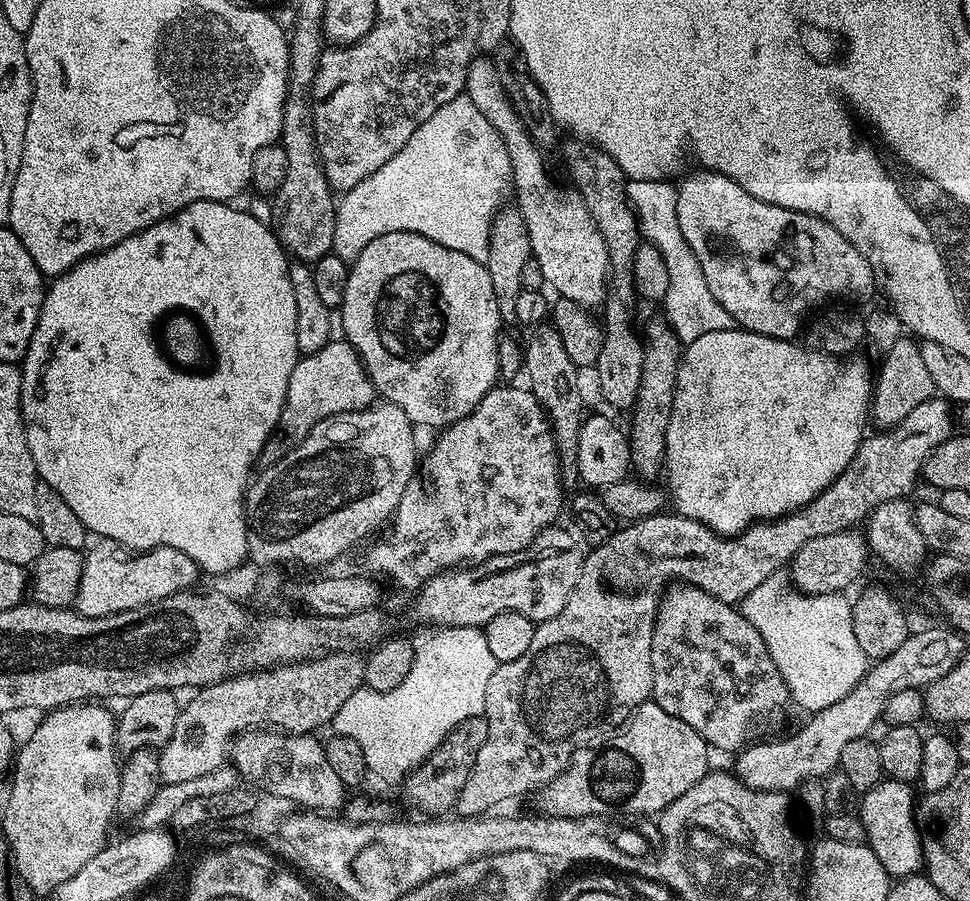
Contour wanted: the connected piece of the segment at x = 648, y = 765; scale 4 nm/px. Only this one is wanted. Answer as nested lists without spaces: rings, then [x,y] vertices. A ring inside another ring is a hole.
[[[646,703],[638,706],[631,720],[623,725],[622,733],[624,737],[617,742],[616,748],[600,748],[604,746],[593,746],[590,748],[577,748],[576,753],[572,755],[572,761],[564,767],[564,772],[558,774],[550,783],[544,785],[542,795],[544,795],[543,811],[549,816],[605,816],[611,818],[624,818],[622,816],[648,816],[659,814],[673,804],[678,798],[682,798],[682,794],[686,794],[686,790],[690,790],[690,786],[694,786],[700,779],[707,776],[710,771],[708,765],[708,752],[710,746],[698,734],[698,730],[690,730],[690,726],[686,726],[686,722],[682,722],[682,718],[674,718],[674,714],[666,714],[666,710],[662,710],[662,706],[654,703]]]

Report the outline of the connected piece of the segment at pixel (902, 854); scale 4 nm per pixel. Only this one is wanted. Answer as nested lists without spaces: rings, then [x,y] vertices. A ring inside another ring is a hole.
[[[885,778],[863,793],[858,804],[858,815],[866,830],[866,843],[892,878],[915,876],[924,866],[918,827],[918,796],[912,790],[912,784]]]

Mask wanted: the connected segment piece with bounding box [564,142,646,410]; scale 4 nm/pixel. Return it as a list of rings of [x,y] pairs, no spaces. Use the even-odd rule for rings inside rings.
[[[572,142],[565,150],[568,159],[568,172],[572,175],[571,183],[580,197],[586,202],[602,238],[606,242],[608,263],[611,268],[608,282],[608,294],[602,306],[602,327],[604,341],[602,354],[598,354],[595,371],[600,371],[604,379],[604,396],[616,408],[631,410],[636,405],[638,386],[642,382],[645,341],[636,337],[632,329],[632,303],[637,303],[636,281],[632,279],[632,263],[636,251],[641,246],[642,237],[638,227],[636,213],[626,191],[626,177],[618,162],[610,158],[602,149],[587,142]]]

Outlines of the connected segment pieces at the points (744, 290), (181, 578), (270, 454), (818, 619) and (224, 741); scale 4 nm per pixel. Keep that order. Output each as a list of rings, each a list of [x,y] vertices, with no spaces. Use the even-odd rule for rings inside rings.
[[[696,170],[693,176],[679,181],[676,193],[678,226],[682,226],[690,250],[694,250],[698,262],[702,262],[702,274],[706,274],[710,294],[726,306],[733,322],[748,332],[795,341],[801,335],[804,315],[815,304],[831,296],[841,296],[844,300],[868,300],[878,292],[876,273],[867,258],[822,218],[762,202],[762,198],[746,194],[738,182],[720,172]]]
[[[100,538],[95,542],[97,544],[93,543],[84,556],[74,605],[75,611],[83,616],[102,618],[141,608],[179,592],[195,589],[196,579],[201,579],[200,567],[189,556],[182,554],[182,550],[149,548],[132,551],[113,540]]]
[[[333,338],[322,350],[309,356],[301,356],[290,374],[290,386],[286,390],[286,402],[282,406],[280,421],[272,431],[272,437],[260,452],[258,461],[261,469],[278,463],[294,446],[298,446],[322,422],[343,412],[360,412],[377,403],[376,387],[370,382],[368,372],[354,346],[343,338]]]
[[[778,571],[742,602],[744,617],[762,634],[770,658],[788,686],[791,703],[805,708],[805,713],[820,712],[838,698],[846,698],[864,677],[866,658],[854,638],[853,601],[846,597],[844,592],[801,594],[790,587],[789,577]]]
[[[359,651],[355,652],[330,652],[327,656],[319,656],[317,660],[303,660],[297,664],[277,664],[274,668],[261,668],[259,670],[249,671],[247,674],[238,676],[230,676],[227,680],[218,682],[217,684],[207,684],[206,687],[199,689],[195,693],[196,696],[189,704],[185,703],[180,709],[180,717],[174,726],[174,734],[170,734],[170,738],[159,749],[160,761],[160,778],[164,784],[191,782],[193,778],[202,778],[202,774],[210,774],[210,770],[225,767],[226,761],[230,756],[232,741],[238,736],[244,735],[245,732],[253,730],[279,730],[289,734],[312,734],[323,726],[331,725],[334,714],[338,714],[339,708],[344,705],[346,698],[350,698],[350,694],[354,694],[354,690],[358,690],[364,684],[364,666],[365,661],[362,659]]]

